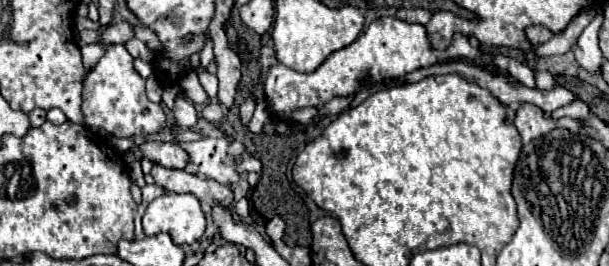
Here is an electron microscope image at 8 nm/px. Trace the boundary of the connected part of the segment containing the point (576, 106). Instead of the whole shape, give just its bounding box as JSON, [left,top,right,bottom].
[551,100,591,120]

